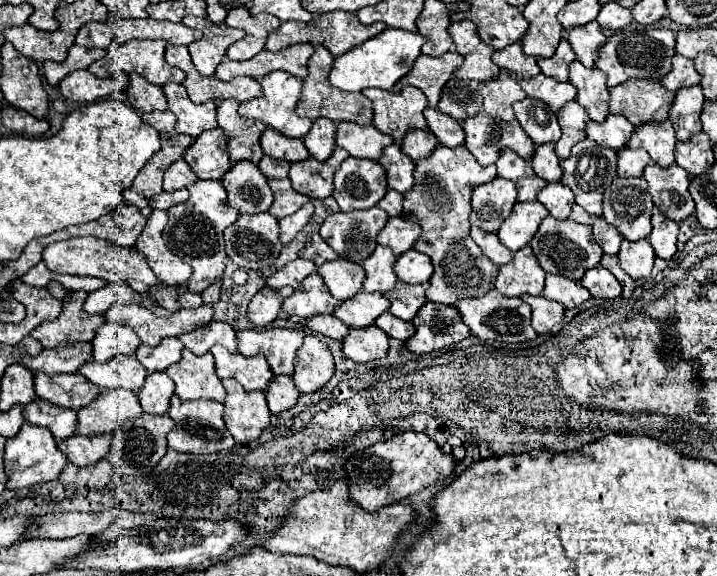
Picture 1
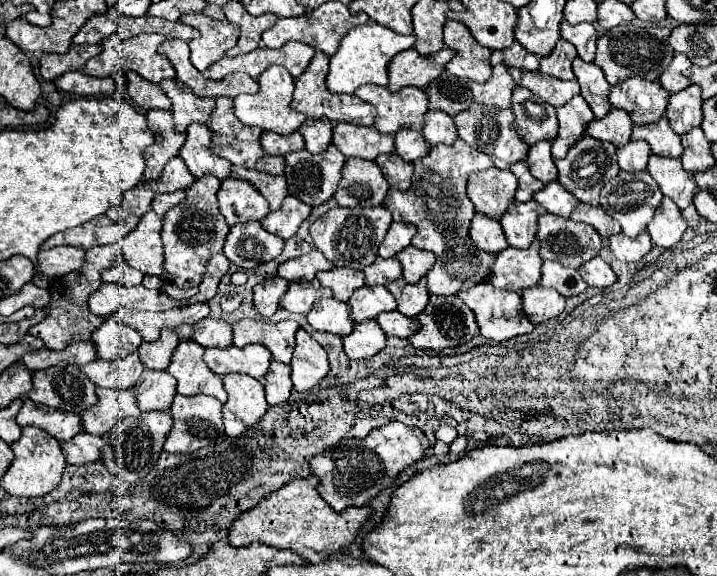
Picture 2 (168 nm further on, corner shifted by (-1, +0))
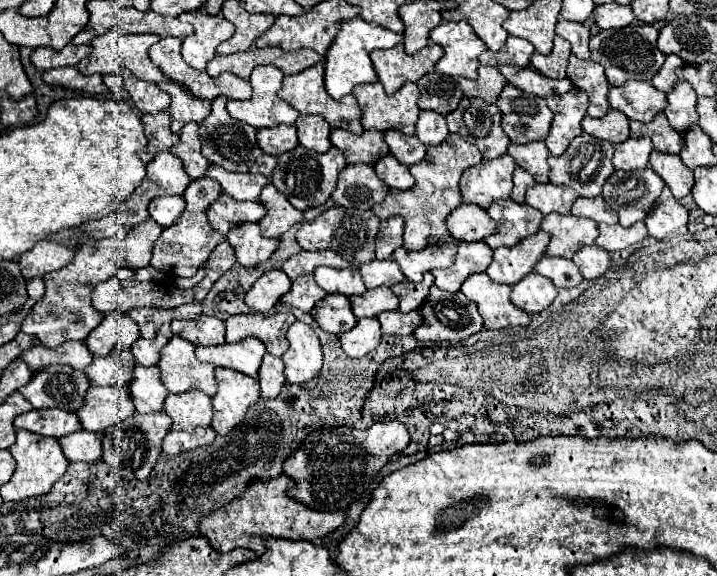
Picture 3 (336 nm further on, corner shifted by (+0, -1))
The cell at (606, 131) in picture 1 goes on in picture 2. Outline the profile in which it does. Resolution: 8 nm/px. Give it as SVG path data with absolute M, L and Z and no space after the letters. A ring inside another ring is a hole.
M612 108L602 120L592 120L586 126L586 132L594 138L612 142L614 146L622 146L630 140L632 122L630 122L630 116L624 110Z

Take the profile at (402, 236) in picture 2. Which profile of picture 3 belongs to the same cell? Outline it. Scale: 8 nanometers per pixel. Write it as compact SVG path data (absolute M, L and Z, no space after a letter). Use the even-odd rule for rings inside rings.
M401 217L385 219L381 223L381 231L377 235L377 249L375 249L377 259L391 259L393 251L397 247L403 247L403 231L405 231L405 221Z

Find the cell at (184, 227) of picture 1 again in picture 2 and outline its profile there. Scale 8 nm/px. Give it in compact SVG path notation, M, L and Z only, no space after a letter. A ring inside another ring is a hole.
M214 176L198 178L188 190L186 190L186 200L184 204L172 208L164 216L164 226L162 226L162 244L164 244L164 272L166 280L176 284L178 288L192 288L202 282L202 274L206 268L206 262L216 250L222 250L224 240L228 236L230 226L224 222L218 202L216 202L216 192L220 188L220 180Z

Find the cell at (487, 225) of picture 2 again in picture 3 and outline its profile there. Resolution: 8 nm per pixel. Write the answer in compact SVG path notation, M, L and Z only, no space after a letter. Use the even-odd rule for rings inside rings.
M463 203L449 215L447 227L455 239L461 241L485 241L497 233L497 221L493 221L485 209Z

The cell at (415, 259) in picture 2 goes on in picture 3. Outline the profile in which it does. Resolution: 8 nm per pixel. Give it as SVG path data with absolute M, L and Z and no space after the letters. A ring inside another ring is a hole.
M429 245L421 251L407 251L401 247L393 253L393 259L399 263L403 275L409 281L419 283L423 273L439 267L449 267L449 263L453 263L453 253L455 245Z

